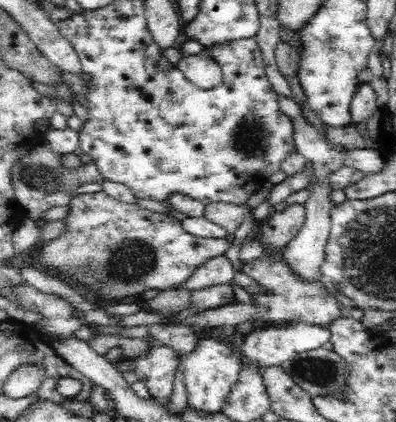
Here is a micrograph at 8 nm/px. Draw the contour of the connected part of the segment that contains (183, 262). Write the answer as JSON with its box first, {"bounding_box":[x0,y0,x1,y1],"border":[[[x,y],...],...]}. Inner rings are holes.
{"bounding_box":[31,190,232,305],"border":[[[103,190],[83,193],[69,201],[70,212],[63,219],[65,230],[52,241],[41,246],[38,255],[31,258],[31,263],[42,274],[60,279],[71,287],[79,288],[89,294],[99,305],[122,303],[135,295],[155,289],[167,291],[181,288],[198,266],[213,257],[225,255],[232,241],[225,238],[197,237],[187,233],[182,226],[181,216],[172,213],[161,214],[145,209],[137,203],[123,203],[113,199]]]}

